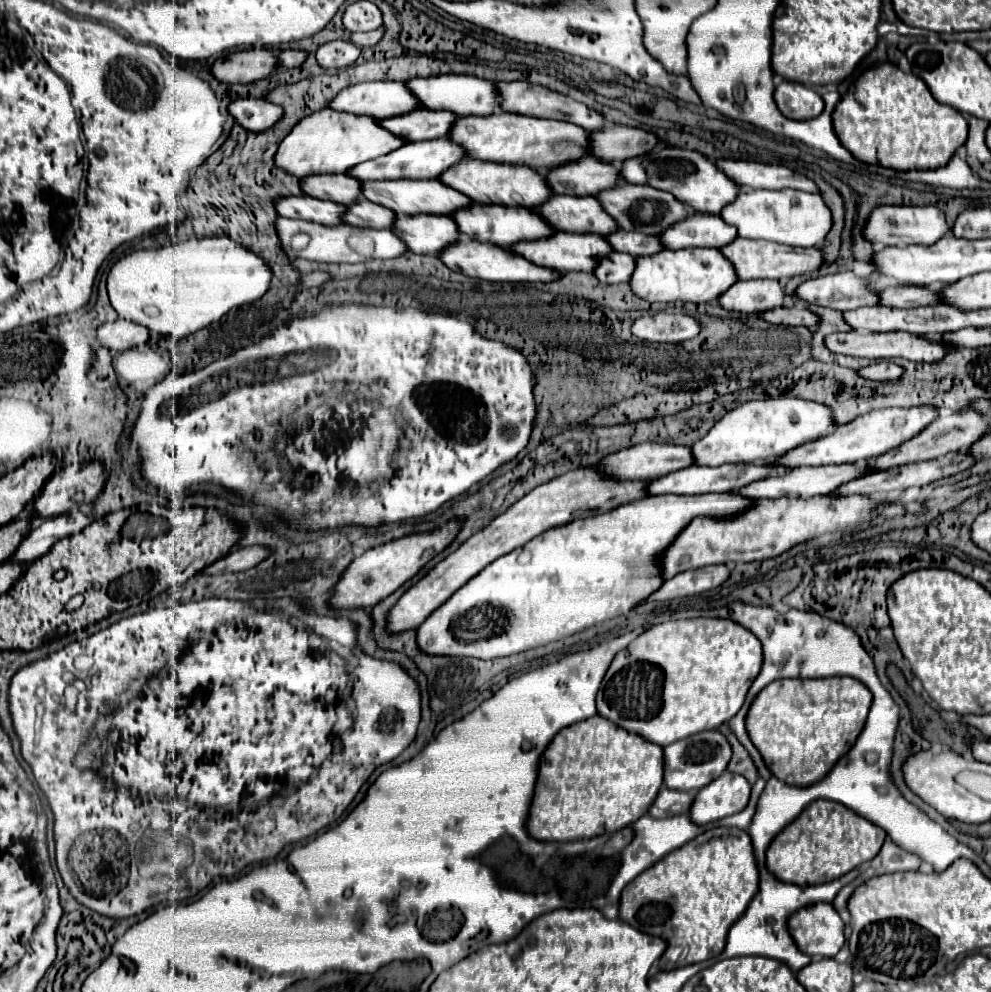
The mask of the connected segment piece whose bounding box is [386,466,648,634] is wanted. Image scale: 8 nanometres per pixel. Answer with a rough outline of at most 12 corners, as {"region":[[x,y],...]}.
{"region":[[594,466],[536,486],[408,588],[386,632],[416,630],[496,558],[644,498]]}

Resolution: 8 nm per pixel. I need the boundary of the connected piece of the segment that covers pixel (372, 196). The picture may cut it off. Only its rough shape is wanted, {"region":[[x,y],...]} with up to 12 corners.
{"region":[[376,180],[362,196],[394,214],[452,214],[470,198],[436,180]]}

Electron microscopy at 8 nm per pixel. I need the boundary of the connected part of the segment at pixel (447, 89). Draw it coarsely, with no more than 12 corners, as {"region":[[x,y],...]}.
{"region":[[458,74],[410,78],[426,110],[486,116],[498,110],[494,82]]}

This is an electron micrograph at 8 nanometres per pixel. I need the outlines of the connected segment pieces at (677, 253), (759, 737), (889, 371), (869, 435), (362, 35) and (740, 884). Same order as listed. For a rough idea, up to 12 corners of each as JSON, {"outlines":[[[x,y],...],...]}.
{"outlines":[[[714,248],[636,258],[648,302],[714,302],[736,282]],[[774,680],[746,730],[778,780],[810,786],[854,746],[870,690]],[[878,362],[858,370],[866,380],[898,380],[902,368]],[[936,408],[874,410],[774,466],[854,464],[914,438]],[[384,28],[350,34],[350,42],[358,48],[376,46]],[[718,826],[638,874],[620,920],[658,968],[718,956],[756,892],[748,832]]]}

